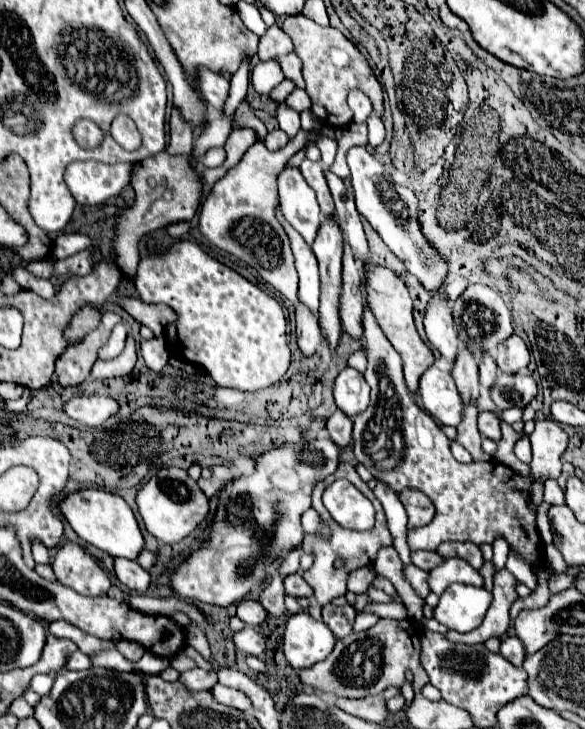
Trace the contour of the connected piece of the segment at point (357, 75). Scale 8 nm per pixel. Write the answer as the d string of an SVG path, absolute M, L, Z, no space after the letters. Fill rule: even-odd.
M293 15L283 21L283 31L293 39L295 53L303 61L303 79L307 83L305 91L313 99L311 111L335 127L345 127L352 121L352 111L347 107L347 93L350 89L370 90L370 100L374 111L381 118L384 113L382 89L363 53L333 27L321 27L309 17ZM376 90L376 94L372 94Z

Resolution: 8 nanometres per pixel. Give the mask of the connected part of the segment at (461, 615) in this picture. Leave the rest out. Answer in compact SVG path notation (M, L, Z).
M455 583L439 597L433 617L451 631L467 633L483 623L491 601L493 595L487 589Z

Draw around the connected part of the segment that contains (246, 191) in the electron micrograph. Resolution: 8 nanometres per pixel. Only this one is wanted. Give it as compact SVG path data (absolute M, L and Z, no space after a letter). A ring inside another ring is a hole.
M301 129L293 141L289 141L281 151L271 153L263 143L251 145L251 149L243 155L237 167L229 169L225 177L221 177L211 193L201 203L201 233L209 239L213 247L219 247L247 265L255 263L259 275L281 293L283 299L297 303L297 271L293 265L293 255L289 249L289 239L283 227L275 219L277 205L277 175L283 171L285 163L291 157L291 149L299 151L307 143L317 141L317 131Z

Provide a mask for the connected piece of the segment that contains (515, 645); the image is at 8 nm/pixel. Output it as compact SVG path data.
M503 637L501 641L501 649L505 659L509 659L515 667L521 667L527 653L525 653L525 647L523 647L523 641L519 637Z

